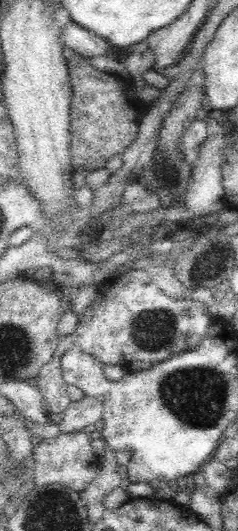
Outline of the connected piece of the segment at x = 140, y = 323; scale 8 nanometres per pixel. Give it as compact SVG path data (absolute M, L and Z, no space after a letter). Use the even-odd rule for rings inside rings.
M132 269L128 273L116 274L115 276L104 279L98 286L97 297L82 316L79 316L79 322L75 332L68 336L61 336L59 344L48 362L40 371L32 385L40 391L43 401L48 406L50 413L60 414L65 412L71 404L69 393L67 392L67 383L63 380L61 368L62 356L78 346L86 353L97 357L103 365L120 364L128 373L140 370L148 370L154 364L163 362L174 356L200 346L206 338L206 333L210 330L212 316L207 312L206 306L200 301L187 299L184 297L168 297L160 290L159 286L150 278L145 270Z

